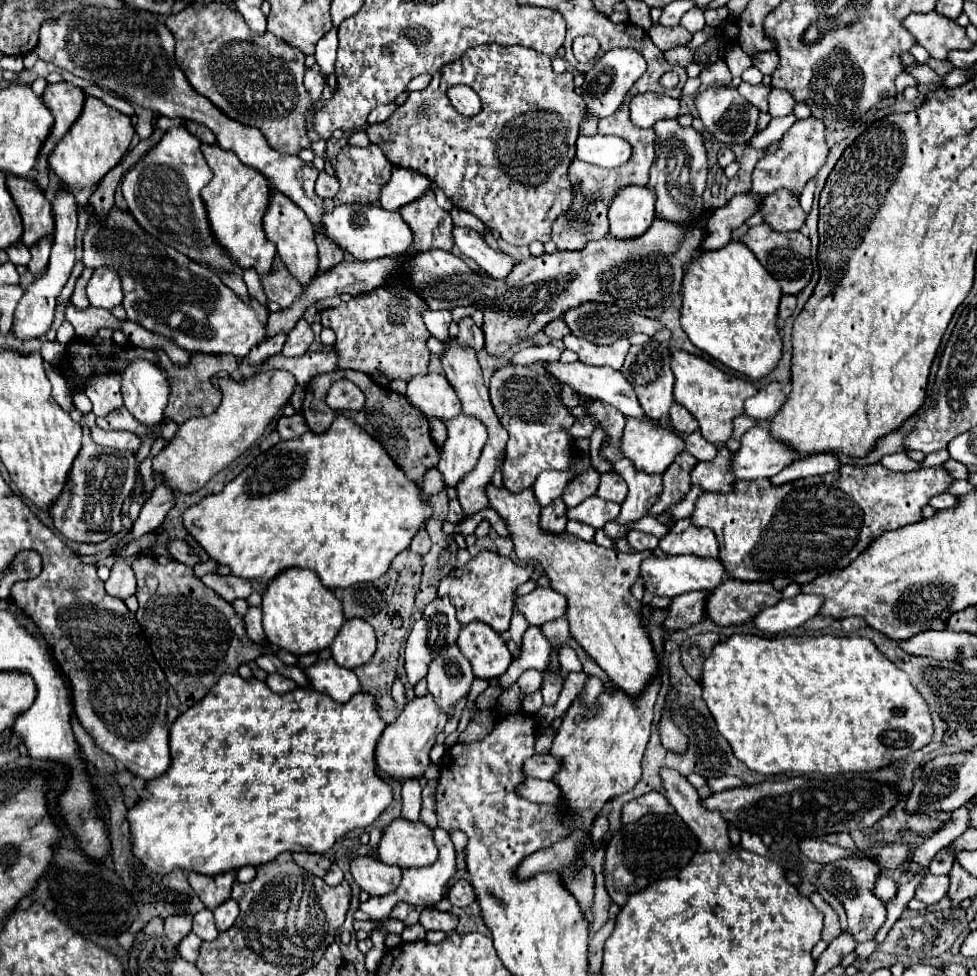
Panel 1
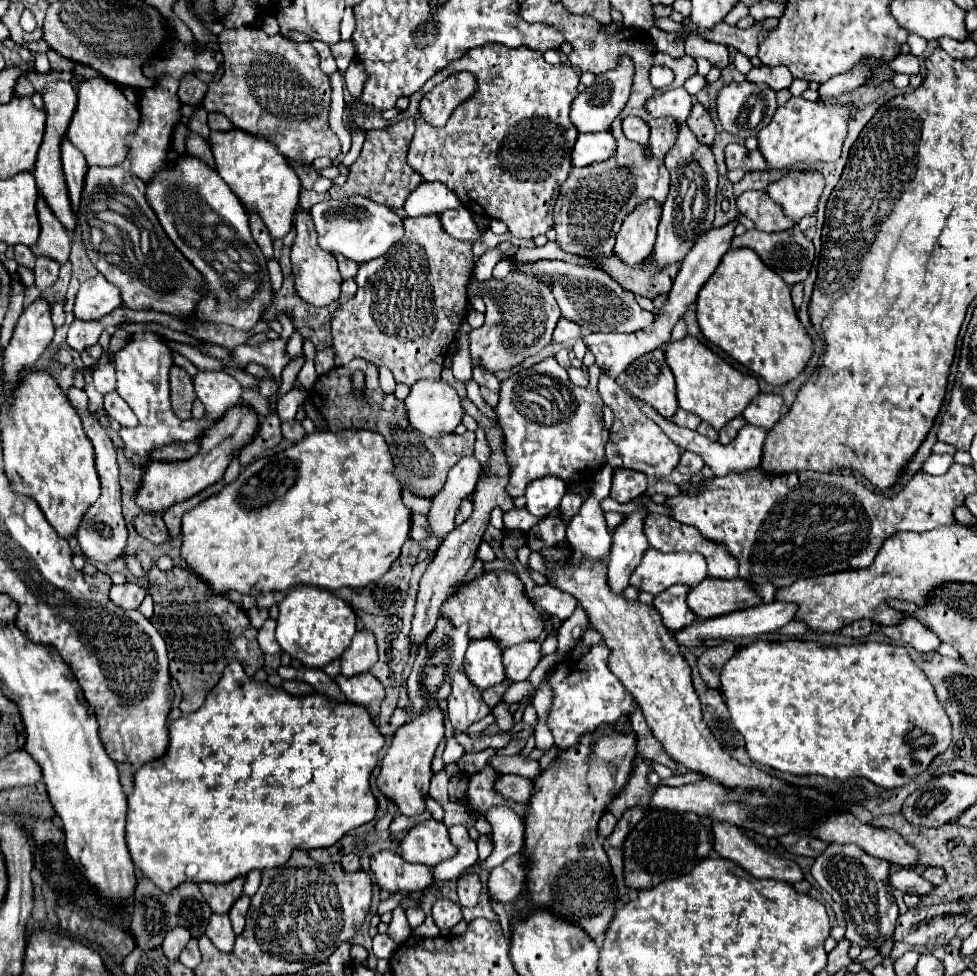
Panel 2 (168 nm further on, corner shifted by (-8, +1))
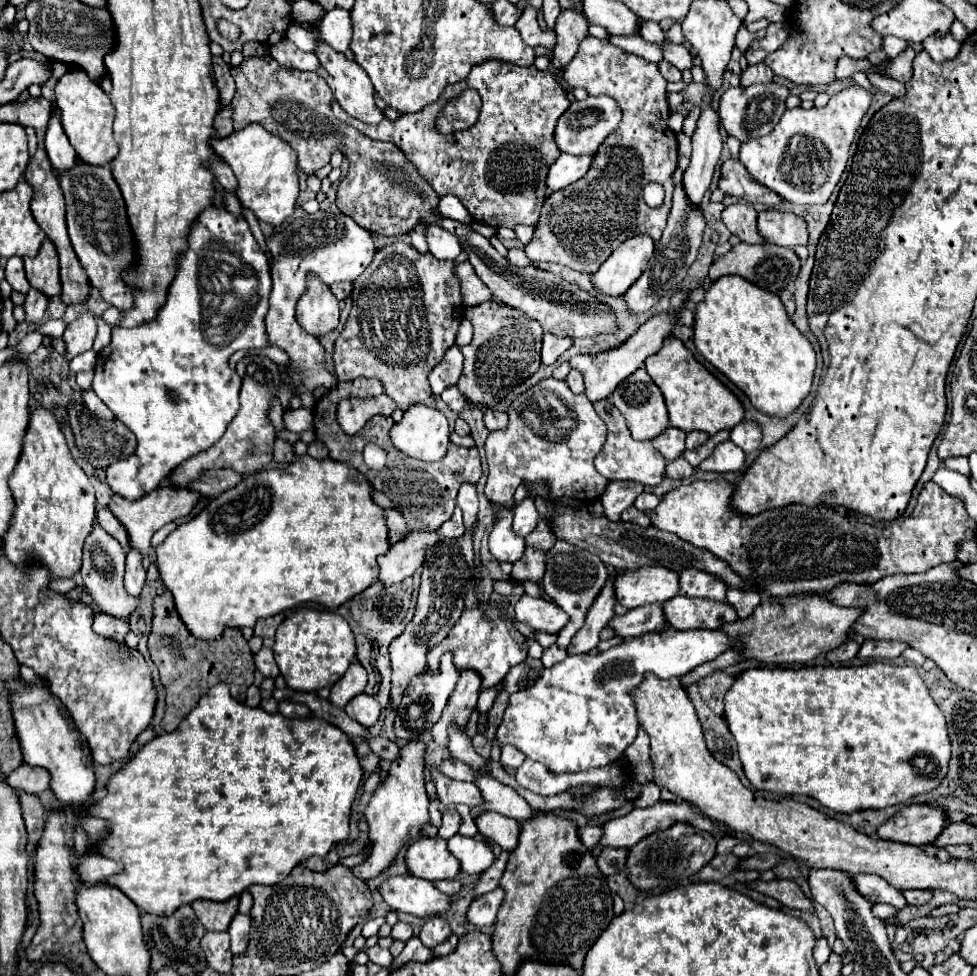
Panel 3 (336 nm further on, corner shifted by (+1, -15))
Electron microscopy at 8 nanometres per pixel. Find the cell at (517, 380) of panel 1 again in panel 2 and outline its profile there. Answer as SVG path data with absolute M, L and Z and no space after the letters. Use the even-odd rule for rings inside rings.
M545 358L533 368L521 370L519 374L513 374L505 382L501 382L501 396L499 396L499 404L495 406L495 412L497 412L499 428L505 438L505 456L509 464L507 492L511 498L523 496L527 484L535 478L557 476L565 484L581 482L587 478L589 482L595 476L595 472L599 472L607 462L605 444L609 440L609 430L605 428L605 422L603 422L603 400L597 392L599 368L595 364L591 368L593 368L593 378L585 388L575 386L569 380L567 370L561 368L555 358Z

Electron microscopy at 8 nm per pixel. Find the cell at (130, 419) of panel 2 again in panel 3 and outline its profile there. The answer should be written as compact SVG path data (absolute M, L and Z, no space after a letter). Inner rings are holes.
M84 390L84 404L90 408L90 412L94 412L98 418L102 420L114 420L116 416L112 414L112 410L106 408L106 404L92 392L92 390Z

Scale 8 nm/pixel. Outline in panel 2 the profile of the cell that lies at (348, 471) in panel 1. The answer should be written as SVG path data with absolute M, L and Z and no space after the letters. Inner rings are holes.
M341 430L335 434L313 432L283 452L257 458L253 464L243 468L237 480L227 484L219 494L203 500L193 510L185 512L183 524L181 524L181 538L183 538L181 558L187 562L193 574L199 576L215 594L237 590L247 596L259 596L265 592L287 592L289 588L301 586L301 584L319 586L327 590L339 590L343 586L359 588L359 586L367 586L375 582L391 568L391 564L401 554L403 542L409 538L409 528L411 528L411 510L401 502L401 484L397 484L397 478L393 476L393 462L391 462L385 438L377 432L349 432L349 430Z

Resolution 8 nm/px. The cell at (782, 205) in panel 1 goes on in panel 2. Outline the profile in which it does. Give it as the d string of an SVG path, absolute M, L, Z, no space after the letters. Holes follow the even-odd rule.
M747 190L739 194L737 208L743 216L753 220L755 228L761 232L779 232L793 226L793 220L785 220L785 216L781 216L781 208L777 208L763 190Z

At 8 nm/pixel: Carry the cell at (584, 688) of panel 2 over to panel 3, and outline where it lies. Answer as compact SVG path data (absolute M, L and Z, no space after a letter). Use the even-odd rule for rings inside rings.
M668 628L664 632L652 632L630 642L622 642L616 648L610 648L600 654L578 654L568 656L564 662L546 668L532 684L532 688L524 688L510 696L510 704L504 712L504 720L496 730L496 738L500 744L512 744L526 754L526 758L542 762L552 772L580 772L588 768L600 768L612 764L636 738L638 718L636 708L630 698L630 690L636 688L644 676L644 672L652 672L658 678L680 678L686 672L694 670L704 662L712 662L722 652L730 650L738 640L722 630L674 630Z

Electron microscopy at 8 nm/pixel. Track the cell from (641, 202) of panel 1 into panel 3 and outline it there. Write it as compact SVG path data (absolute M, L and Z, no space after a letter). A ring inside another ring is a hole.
M632 236L592 274L592 284L604 294L622 296L644 272L654 254L654 240L650 236Z

